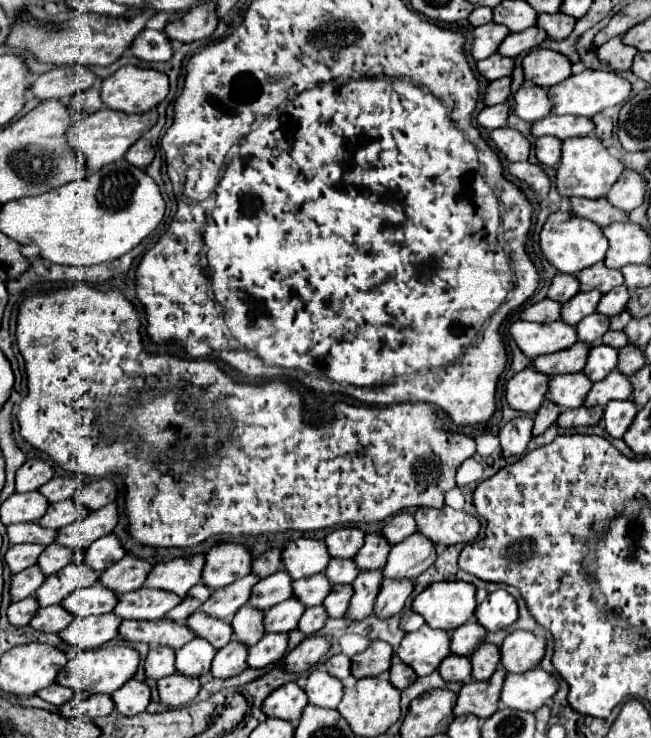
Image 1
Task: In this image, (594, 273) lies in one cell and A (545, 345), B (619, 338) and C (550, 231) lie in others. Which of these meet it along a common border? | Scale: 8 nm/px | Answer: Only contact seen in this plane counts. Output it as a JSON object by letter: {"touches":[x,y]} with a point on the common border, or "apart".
{"A":"apart","B":"apart","C":{"touches":[588,267]}}

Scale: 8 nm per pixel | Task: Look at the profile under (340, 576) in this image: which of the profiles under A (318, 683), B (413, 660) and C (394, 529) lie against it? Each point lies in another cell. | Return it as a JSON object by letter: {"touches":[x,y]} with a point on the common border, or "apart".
{"A":"apart","B":"apart","C":"apart"}

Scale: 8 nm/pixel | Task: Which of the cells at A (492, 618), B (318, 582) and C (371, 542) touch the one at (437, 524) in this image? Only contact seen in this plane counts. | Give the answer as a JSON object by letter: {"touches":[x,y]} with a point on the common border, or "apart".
{"A":"apart","B":"apart","C":"apart"}

